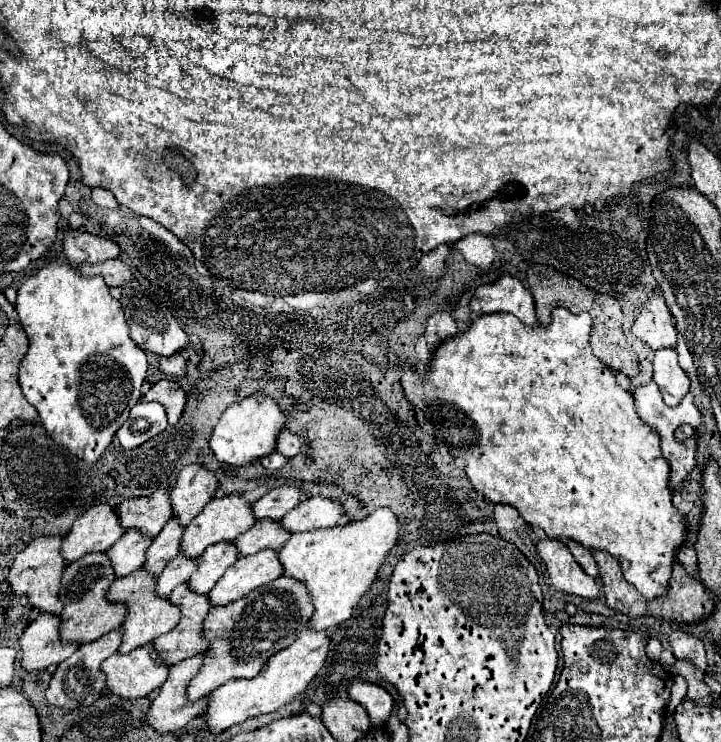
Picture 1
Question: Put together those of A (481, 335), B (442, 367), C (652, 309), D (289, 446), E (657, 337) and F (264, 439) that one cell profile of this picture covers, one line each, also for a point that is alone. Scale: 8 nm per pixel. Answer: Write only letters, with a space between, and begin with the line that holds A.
A B
C E
D
F

